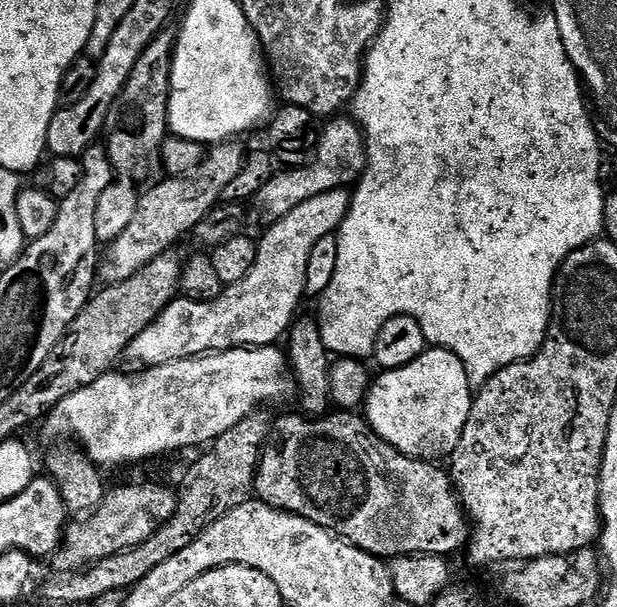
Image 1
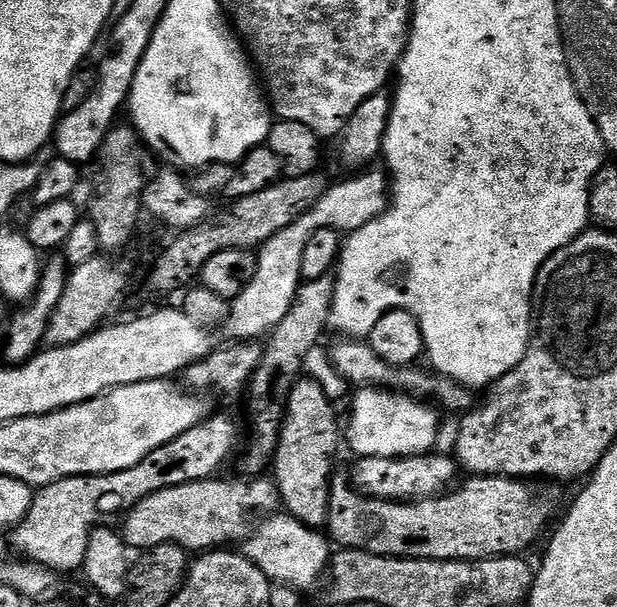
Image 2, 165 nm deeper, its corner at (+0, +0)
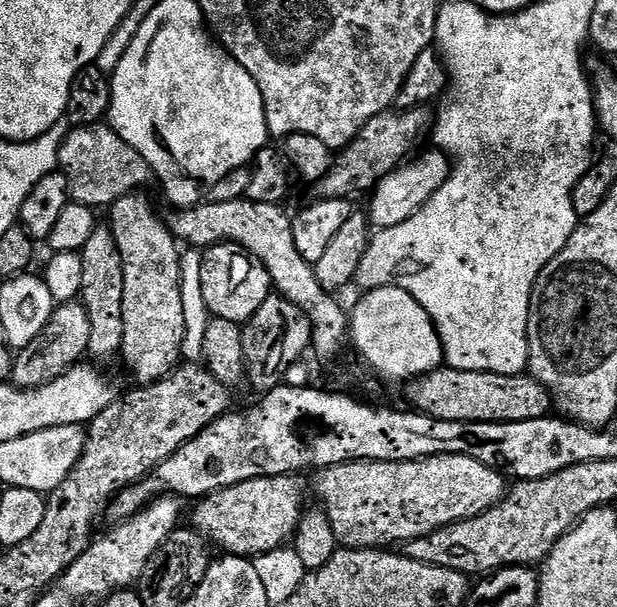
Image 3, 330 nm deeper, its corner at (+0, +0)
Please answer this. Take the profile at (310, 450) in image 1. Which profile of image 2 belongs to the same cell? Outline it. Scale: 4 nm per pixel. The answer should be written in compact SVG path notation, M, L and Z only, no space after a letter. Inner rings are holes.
M473 475L461 488L456 486L439 496L430 496L427 500L407 502L378 500L365 496L349 481L348 484L340 478L333 479L331 483L327 535L335 543L337 540L341 549L357 548L379 556L402 556L406 560L489 560L495 556L527 553L527 548L543 534L548 520L557 519L556 499L560 496L556 489L559 487L551 483L544 482L541 488L535 488L532 485L535 483L511 476Z

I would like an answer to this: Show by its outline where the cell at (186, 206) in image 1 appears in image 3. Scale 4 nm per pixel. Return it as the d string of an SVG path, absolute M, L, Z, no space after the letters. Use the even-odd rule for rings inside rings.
M73 302L53 307L50 322L30 342L30 346L19 349L12 362L11 383L18 388L37 388L54 382L62 374L66 374L85 359L90 346L90 314L84 309L83 303Z

